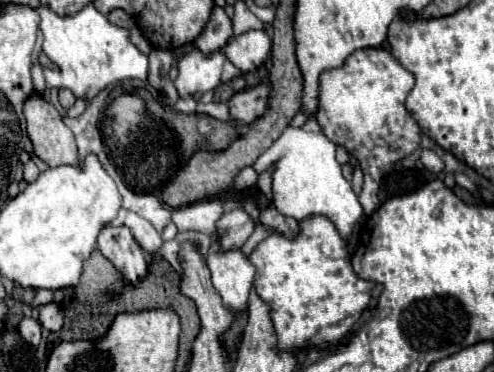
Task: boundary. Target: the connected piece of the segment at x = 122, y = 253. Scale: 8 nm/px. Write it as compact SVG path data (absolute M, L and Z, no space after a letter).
M107 225L103 233L99 233L97 245L103 257L107 257L121 273L121 281L125 285L135 287L141 279L147 277L149 263L145 259L145 251L127 227Z

